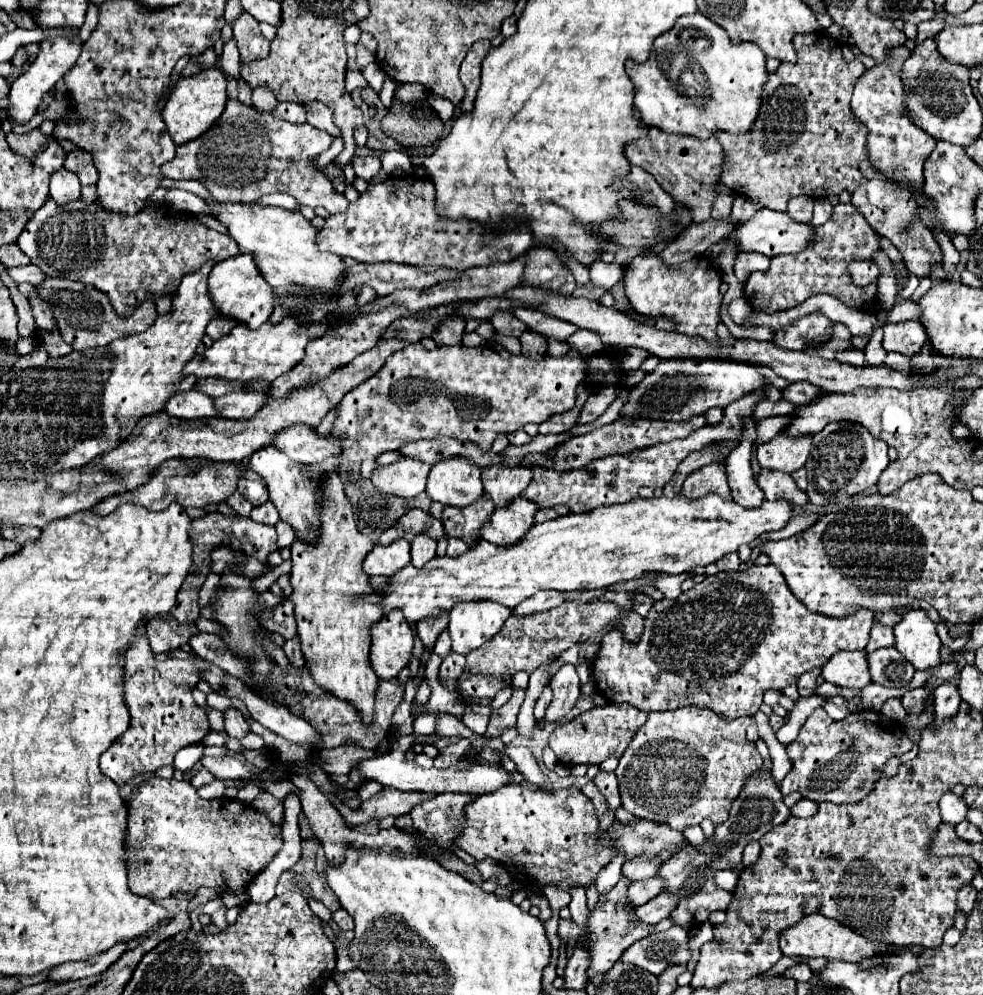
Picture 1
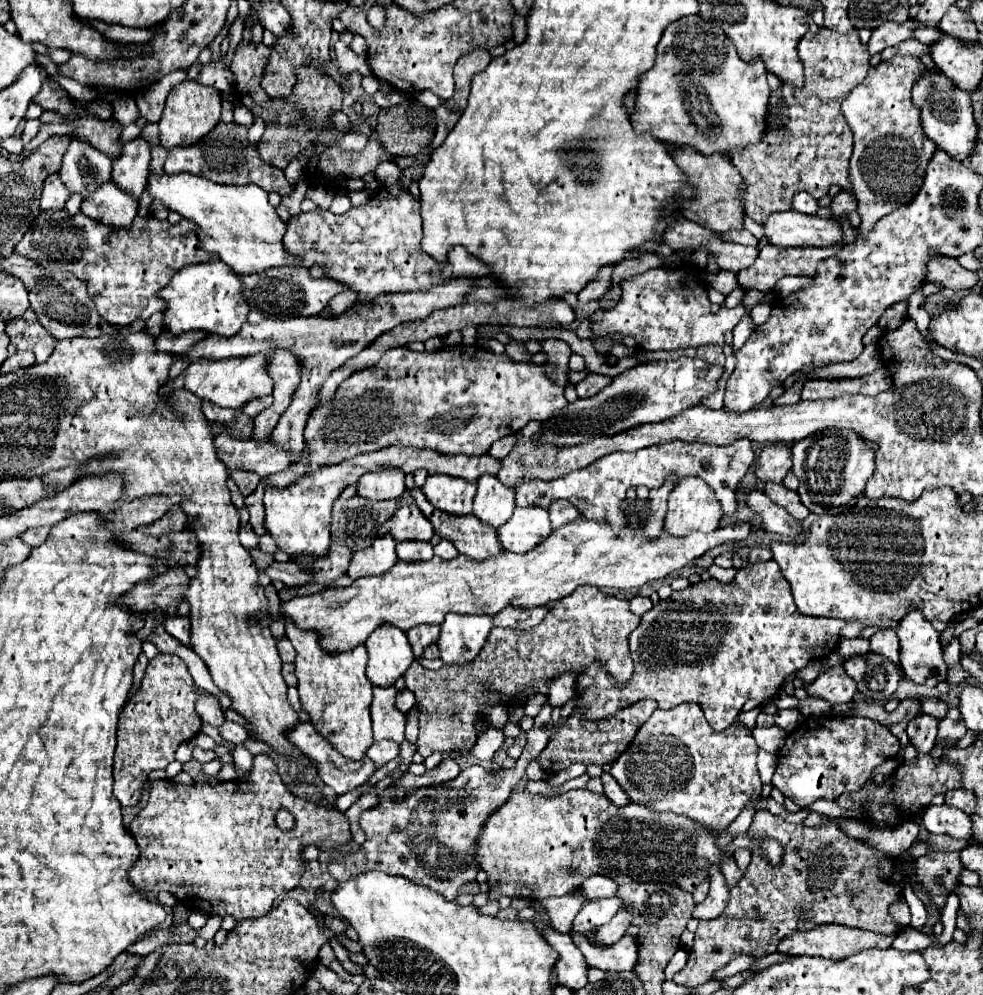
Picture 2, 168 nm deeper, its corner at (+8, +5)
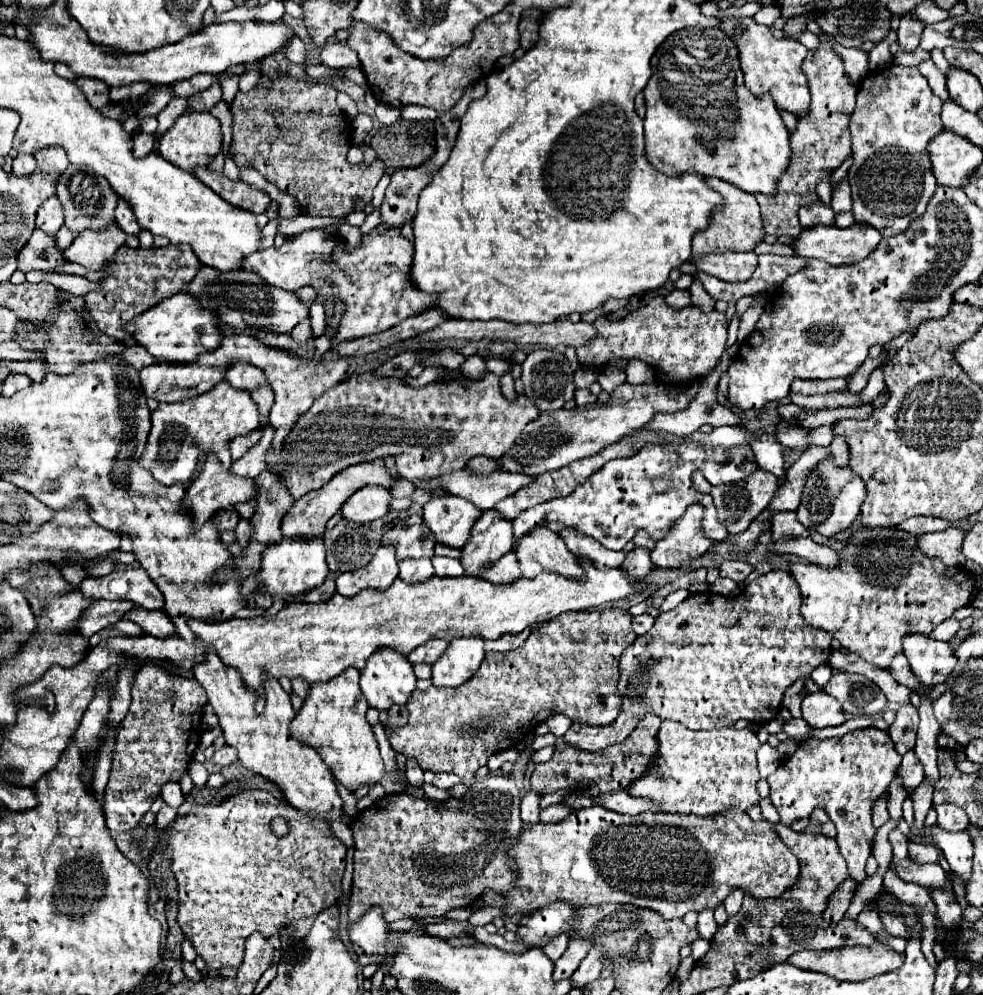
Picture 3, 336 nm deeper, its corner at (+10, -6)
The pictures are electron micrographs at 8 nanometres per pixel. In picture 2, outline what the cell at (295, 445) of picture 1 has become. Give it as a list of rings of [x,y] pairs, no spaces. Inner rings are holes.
[[[221,434],[215,438],[215,450],[219,454],[219,460],[229,470],[243,468],[257,472],[261,478],[283,472],[291,466],[287,452],[283,452],[283,448],[275,448],[271,440],[241,440]]]

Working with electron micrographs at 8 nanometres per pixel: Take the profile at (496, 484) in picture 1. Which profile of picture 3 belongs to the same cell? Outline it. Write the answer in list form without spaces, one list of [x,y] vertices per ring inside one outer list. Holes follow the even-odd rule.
[[[485,511],[481,515],[481,519],[475,523],[469,541],[463,547],[463,557],[461,557],[461,565],[465,569],[463,575],[469,577],[481,577],[485,567],[489,567],[491,563],[495,563],[497,559],[501,559],[501,555],[509,553],[513,549],[513,529],[511,529],[511,521],[501,519],[497,515],[497,511]]]

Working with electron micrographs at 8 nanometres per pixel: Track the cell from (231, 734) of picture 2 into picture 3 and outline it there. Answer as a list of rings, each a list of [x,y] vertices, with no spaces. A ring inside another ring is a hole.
[[[225,745],[225,747],[221,747],[221,749],[215,751],[215,755],[213,755],[211,761],[215,765],[219,765],[219,767],[227,767],[227,765],[231,765],[231,763],[237,761],[237,751],[233,751],[233,747]]]

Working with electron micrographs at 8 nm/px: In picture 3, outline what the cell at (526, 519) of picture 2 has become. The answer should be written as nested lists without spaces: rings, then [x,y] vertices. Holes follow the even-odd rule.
[[[539,527],[531,535],[525,535],[515,549],[523,577],[535,579],[541,573],[557,573],[571,579],[585,579],[579,565],[579,557],[573,555],[563,539],[553,531]]]

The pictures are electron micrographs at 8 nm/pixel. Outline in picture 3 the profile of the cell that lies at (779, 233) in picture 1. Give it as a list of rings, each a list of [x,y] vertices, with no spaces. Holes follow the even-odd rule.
[[[853,223],[851,227],[825,227],[825,225],[817,225],[811,229],[803,229],[803,233],[799,235],[799,239],[791,245],[795,249],[795,253],[799,257],[807,257],[807,259],[821,259],[827,261],[831,265],[849,265],[849,263],[859,263],[861,259],[865,259],[871,251],[875,251],[875,247],[881,241],[881,233],[875,227],[869,227],[865,223]]]

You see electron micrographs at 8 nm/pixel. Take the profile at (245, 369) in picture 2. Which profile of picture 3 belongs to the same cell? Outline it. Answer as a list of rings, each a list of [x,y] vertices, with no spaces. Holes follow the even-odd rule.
[[[221,381],[195,399],[159,403],[157,411],[151,413],[151,421],[153,427],[147,437],[145,455],[141,455],[141,467],[145,467],[159,483],[173,485],[191,481],[201,457],[211,453],[225,469],[229,469],[231,439],[249,435],[253,429],[259,429],[259,411],[247,391],[237,391],[227,381]]]

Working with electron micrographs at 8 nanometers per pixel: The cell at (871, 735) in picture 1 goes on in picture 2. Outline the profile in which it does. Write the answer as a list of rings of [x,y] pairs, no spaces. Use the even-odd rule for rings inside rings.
[[[835,714],[809,716],[797,732],[787,736],[783,748],[779,750],[777,756],[779,762],[771,784],[801,808],[813,804],[815,800],[835,800],[841,794],[849,794],[863,788],[863,784],[871,778],[875,768],[881,766],[887,758],[893,758],[899,752],[899,748],[901,748],[899,738],[893,736],[887,726],[875,720],[861,718],[861,716],[835,716]]]

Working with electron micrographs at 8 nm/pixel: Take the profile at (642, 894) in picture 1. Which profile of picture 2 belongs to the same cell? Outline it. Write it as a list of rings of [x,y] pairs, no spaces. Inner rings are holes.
[[[613,896],[607,900],[591,900],[575,916],[573,930],[587,934],[593,926],[599,928],[601,924],[607,924],[615,916],[615,912],[619,912],[621,906],[623,906],[623,900],[619,900],[619,896]]]

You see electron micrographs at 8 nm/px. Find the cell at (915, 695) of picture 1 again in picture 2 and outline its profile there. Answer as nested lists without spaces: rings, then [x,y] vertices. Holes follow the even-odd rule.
[[[921,696],[919,698],[919,712],[923,714],[935,714],[939,720],[947,714],[947,704],[939,698],[927,698],[927,696]]]

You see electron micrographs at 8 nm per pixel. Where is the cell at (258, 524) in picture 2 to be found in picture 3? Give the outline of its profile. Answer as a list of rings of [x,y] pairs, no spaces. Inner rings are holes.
[[[239,519],[237,527],[235,527],[235,543],[239,543],[239,545],[247,545],[249,539],[251,539],[251,533],[253,533],[253,525],[251,525],[251,521]]]

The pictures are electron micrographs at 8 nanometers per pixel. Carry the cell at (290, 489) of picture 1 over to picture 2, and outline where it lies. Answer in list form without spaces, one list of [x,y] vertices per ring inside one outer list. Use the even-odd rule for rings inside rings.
[[[381,448],[379,452],[365,452],[351,460],[343,460],[339,464],[331,464],[327,468],[317,468],[313,474],[305,474],[299,480],[295,480],[291,486],[277,488],[267,486],[265,490],[265,526],[267,532],[273,534],[277,546],[285,550],[291,558],[297,554],[313,554],[313,556],[325,556],[331,544],[331,506],[335,498],[343,492],[345,486],[357,482],[365,472],[381,470],[381,468],[403,468],[403,472],[415,472],[419,468],[425,468],[429,474],[449,474],[459,476],[465,480],[475,482],[483,474],[497,474],[499,472],[499,460],[483,454],[483,456],[445,456],[429,448]]]

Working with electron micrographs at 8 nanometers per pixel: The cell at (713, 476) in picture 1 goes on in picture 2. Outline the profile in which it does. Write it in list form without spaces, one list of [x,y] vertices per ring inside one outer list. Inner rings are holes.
[[[683,476],[669,494],[665,528],[673,536],[687,536],[695,530],[713,532],[723,518],[715,492],[697,476]]]

